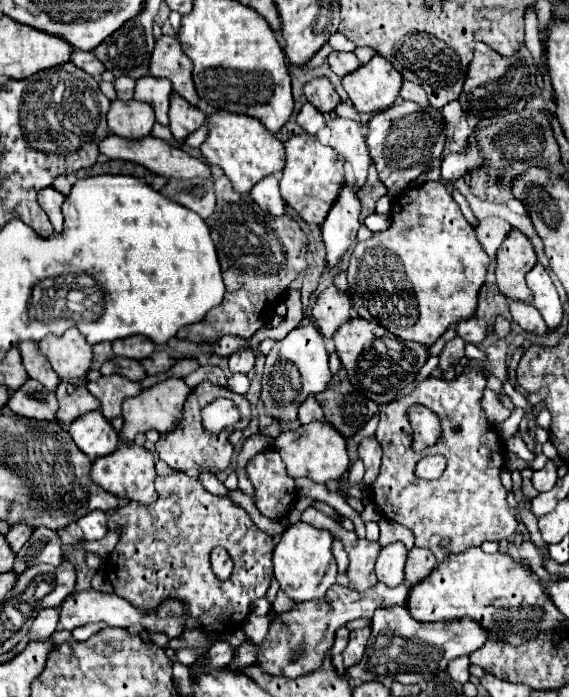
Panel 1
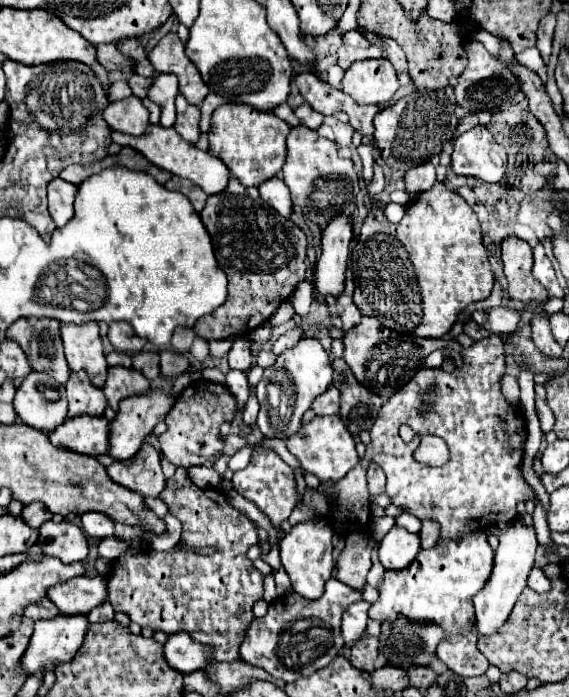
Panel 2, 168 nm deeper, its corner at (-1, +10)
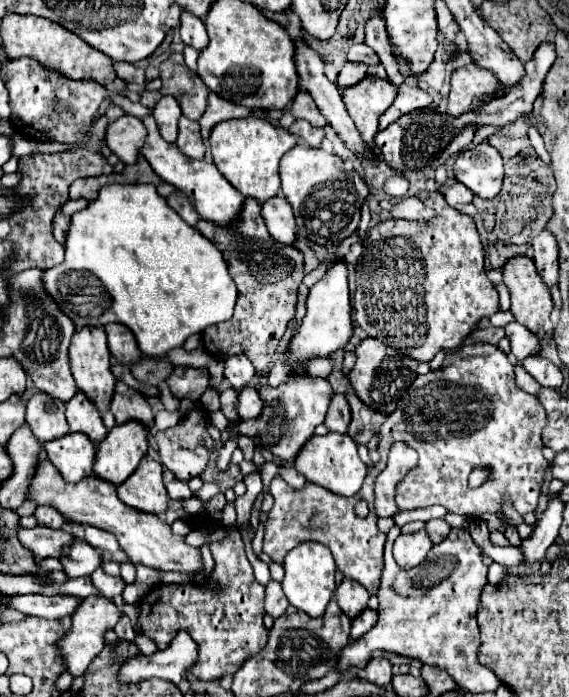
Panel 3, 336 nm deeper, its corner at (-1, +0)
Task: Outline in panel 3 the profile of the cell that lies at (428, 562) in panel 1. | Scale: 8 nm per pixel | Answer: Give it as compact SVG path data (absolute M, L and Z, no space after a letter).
M438 518L438 520L430 520L430 522L426 522L426 532L428 532L430 540L432 540L434 544L438 544L438 542L442 542L442 540L448 536L450 526L446 524L446 520Z

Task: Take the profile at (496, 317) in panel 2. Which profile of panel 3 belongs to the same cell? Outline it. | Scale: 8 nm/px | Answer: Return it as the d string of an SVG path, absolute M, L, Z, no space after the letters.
M512 322L504 330L506 330L508 340L512 342L512 354L514 354L516 360L522 362L526 356L536 356L540 352L540 340L538 340L538 336L534 336L522 324Z

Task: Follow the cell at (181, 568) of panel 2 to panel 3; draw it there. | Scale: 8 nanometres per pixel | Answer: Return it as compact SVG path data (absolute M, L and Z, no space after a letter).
M238 528L228 530L228 538L210 544L216 560L212 584L208 586L158 586L140 602L142 634L152 638L158 650L170 646L180 630L186 630L198 644L198 660L190 672L200 680L220 680L234 674L242 660L256 656L268 640L264 626L264 586L256 582L244 552Z

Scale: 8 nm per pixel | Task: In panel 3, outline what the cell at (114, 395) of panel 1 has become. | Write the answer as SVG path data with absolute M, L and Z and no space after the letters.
M118 384L110 410L116 416L116 424L136 420L136 422L144 424L148 430L154 426L154 416L152 416L150 404L146 402L146 398L142 394L138 394L136 390L132 390L128 386Z

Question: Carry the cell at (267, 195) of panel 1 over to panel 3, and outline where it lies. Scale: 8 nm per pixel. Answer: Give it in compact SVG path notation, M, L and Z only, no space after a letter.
M270 198L262 204L262 218L266 222L266 228L270 236L282 246L290 246L296 240L296 222L290 204L286 198Z

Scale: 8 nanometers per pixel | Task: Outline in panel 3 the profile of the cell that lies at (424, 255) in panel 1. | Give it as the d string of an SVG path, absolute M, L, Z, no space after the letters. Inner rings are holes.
M420 190L416 194L426 206L434 208L436 216L430 222L386 220L376 224L364 240L362 256L356 262L356 292L354 310L356 324L382 344L408 354L418 362L430 362L438 350L456 350L462 340L476 330L482 318L488 318L500 310L500 298L484 270L484 248L470 216L450 208L444 196L436 192ZM414 250L420 250L420 258L414 260ZM400 282L400 284L394 284Z

